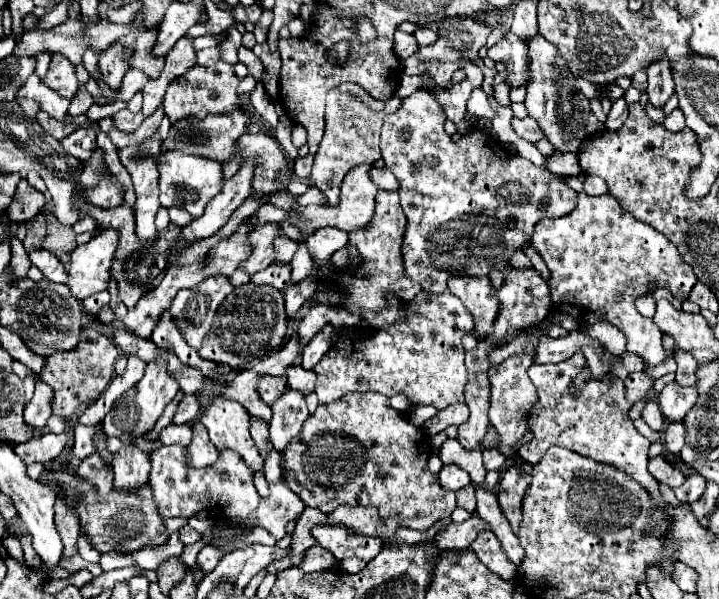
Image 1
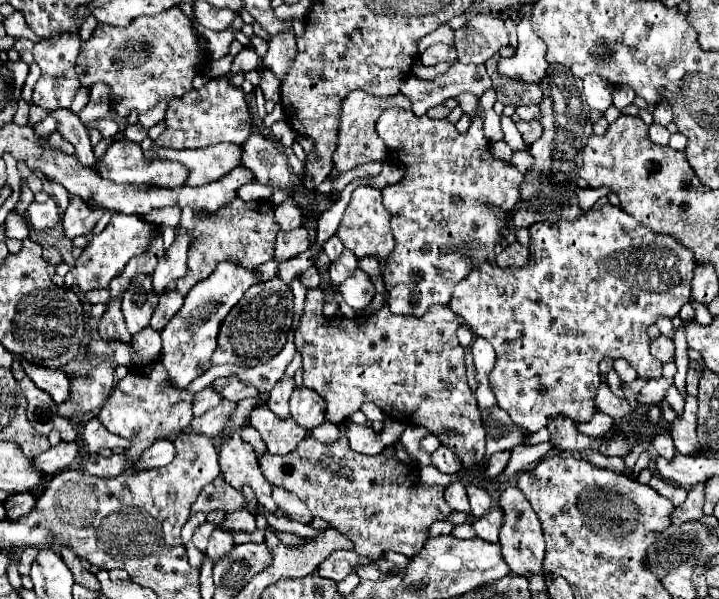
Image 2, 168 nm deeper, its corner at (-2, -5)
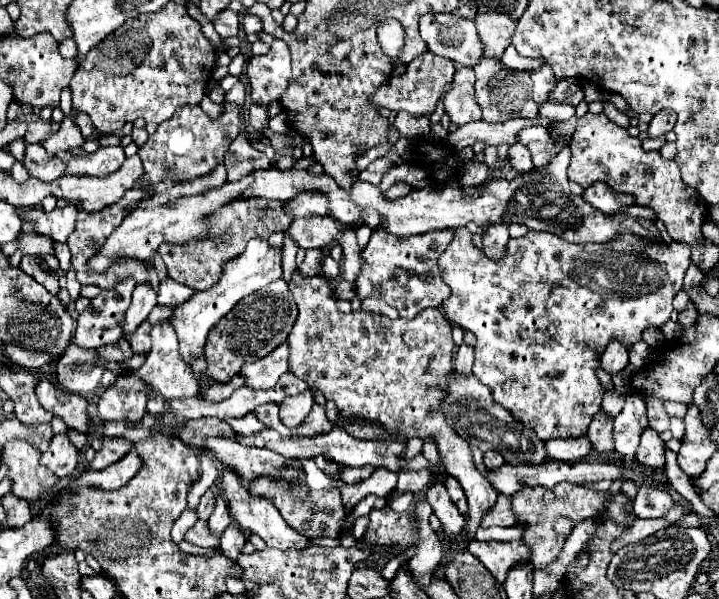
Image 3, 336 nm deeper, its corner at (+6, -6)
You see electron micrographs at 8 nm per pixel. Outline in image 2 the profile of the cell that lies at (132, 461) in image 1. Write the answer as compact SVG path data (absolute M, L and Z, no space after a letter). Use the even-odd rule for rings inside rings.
M150 363L144 367L134 367L130 373L120 379L114 385L114 391L110 393L110 399L106 399L104 407L98 413L98 419L106 425L108 431L114 431L120 437L126 437L132 447L126 451L126 471L132 473L132 463L140 453L150 447L156 439L168 437L174 431L186 429L192 421L192 403L194 403L194 393L188 389L178 389L170 387L170 381L166 381L166 371L162 363Z

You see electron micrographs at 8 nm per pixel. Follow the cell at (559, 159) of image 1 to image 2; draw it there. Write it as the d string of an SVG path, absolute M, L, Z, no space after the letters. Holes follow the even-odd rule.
M514 151L514 153L512 153L510 165L516 167L518 171L526 173L526 171L532 167L532 163L534 163L534 159L532 159L532 155L530 155L528 151Z

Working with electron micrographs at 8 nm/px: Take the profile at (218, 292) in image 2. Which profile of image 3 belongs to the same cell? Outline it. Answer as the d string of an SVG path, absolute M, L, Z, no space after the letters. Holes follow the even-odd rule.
M250 240L246 250L240 256L236 256L234 260L228 260L222 266L220 280L214 286L202 292L194 292L194 296L190 296L180 308L174 310L174 314L170 316L170 326L178 334L180 356L186 364L192 364L196 358L200 358L208 340L208 332L220 322L220 318L224 318L234 308L236 302L240 302L244 296L264 288L268 282L282 276L280 262L282 262L280 250L270 248L268 242L264 240Z

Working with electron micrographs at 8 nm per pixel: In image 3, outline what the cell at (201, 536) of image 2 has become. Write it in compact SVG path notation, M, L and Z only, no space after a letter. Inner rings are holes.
M198 520L198 522L186 532L184 540L190 542L190 544L194 544L194 546L218 546L218 538L210 536L208 524L202 522L202 520Z

